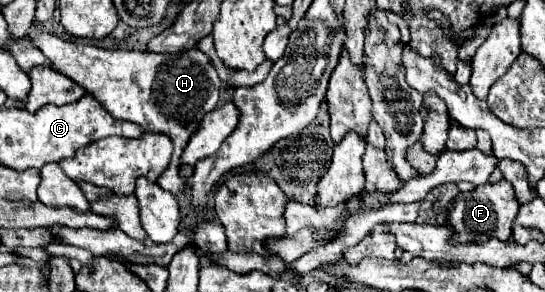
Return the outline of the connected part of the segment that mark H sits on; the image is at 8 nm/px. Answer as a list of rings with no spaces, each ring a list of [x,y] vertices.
[[[33,24],[27,32],[31,44],[39,48],[47,60],[49,68],[65,74],[79,86],[83,86],[89,94],[93,94],[105,110],[119,120],[131,120],[139,124],[143,130],[163,132],[173,140],[173,158],[169,168],[159,176],[157,184],[163,190],[179,194],[185,190],[187,180],[179,176],[179,158],[189,142],[189,136],[197,130],[201,116],[217,108],[221,94],[221,78],[217,76],[215,66],[209,56],[199,48],[183,50],[179,54],[155,54],[141,50],[105,50],[91,44],[67,42],[37,24]]]

